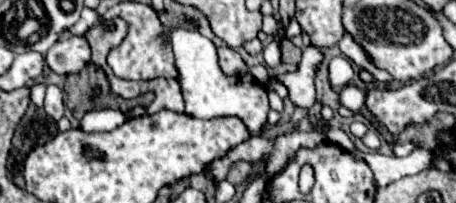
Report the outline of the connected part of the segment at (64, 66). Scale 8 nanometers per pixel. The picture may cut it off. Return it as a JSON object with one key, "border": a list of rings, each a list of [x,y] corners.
{"border":[[[68,36],[58,40],[46,54],[46,64],[56,74],[80,72],[90,60],[90,46],[84,36]]]}

